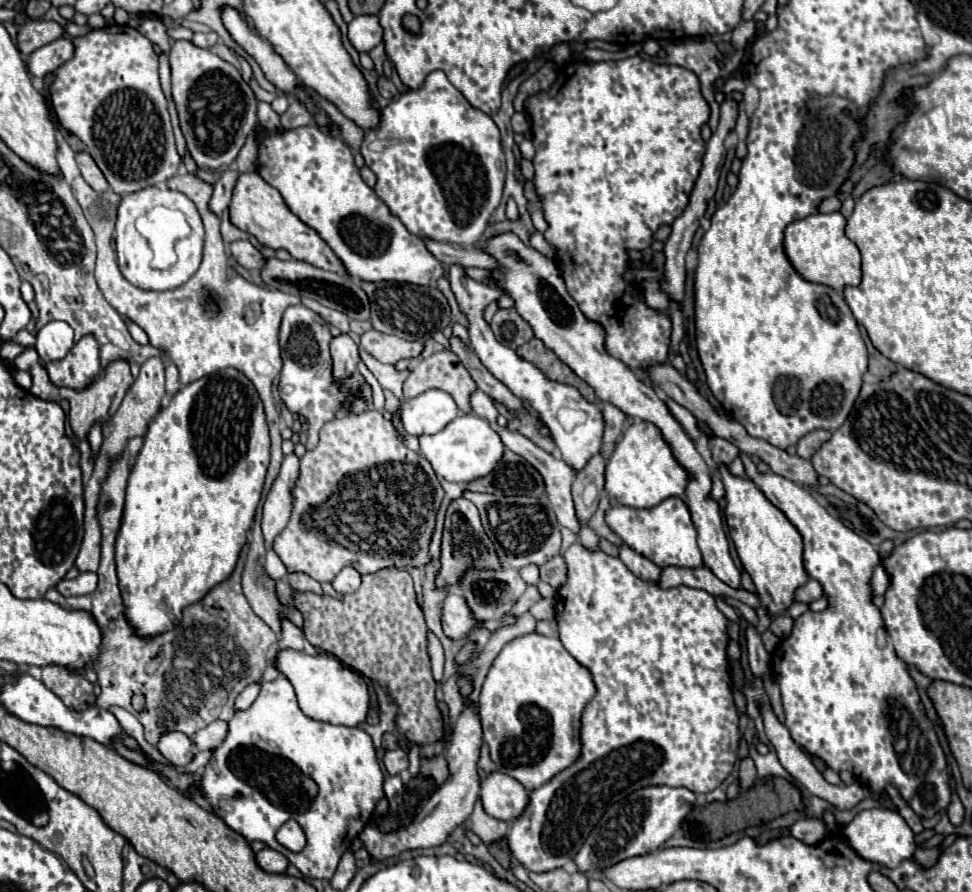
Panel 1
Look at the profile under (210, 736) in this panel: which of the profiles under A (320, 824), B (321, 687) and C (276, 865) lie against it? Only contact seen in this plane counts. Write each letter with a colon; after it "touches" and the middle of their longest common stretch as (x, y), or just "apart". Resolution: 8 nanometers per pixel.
A: touches (225, 736)
B: apart
C: apart

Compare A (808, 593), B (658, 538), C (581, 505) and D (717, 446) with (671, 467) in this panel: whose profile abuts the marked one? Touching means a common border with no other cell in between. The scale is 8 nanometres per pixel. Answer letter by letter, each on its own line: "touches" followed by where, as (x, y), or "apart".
A: apart
B: touches (649, 507)
C: touches (604, 476)
D: apart

